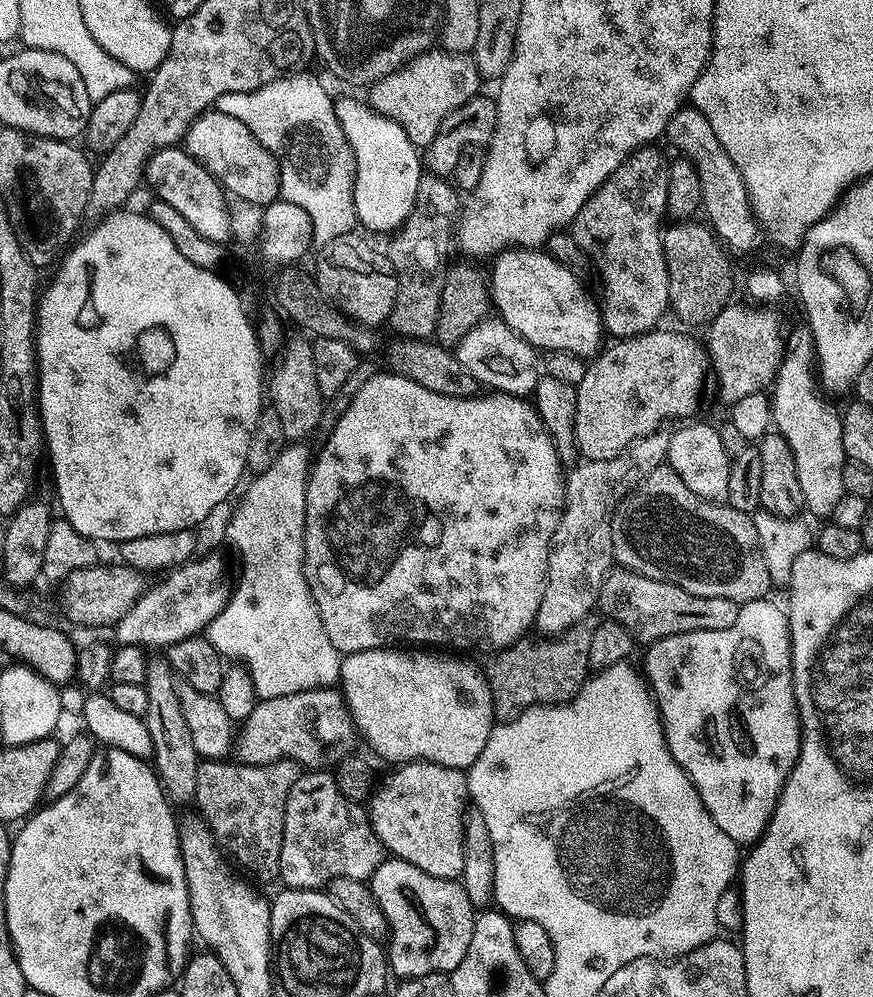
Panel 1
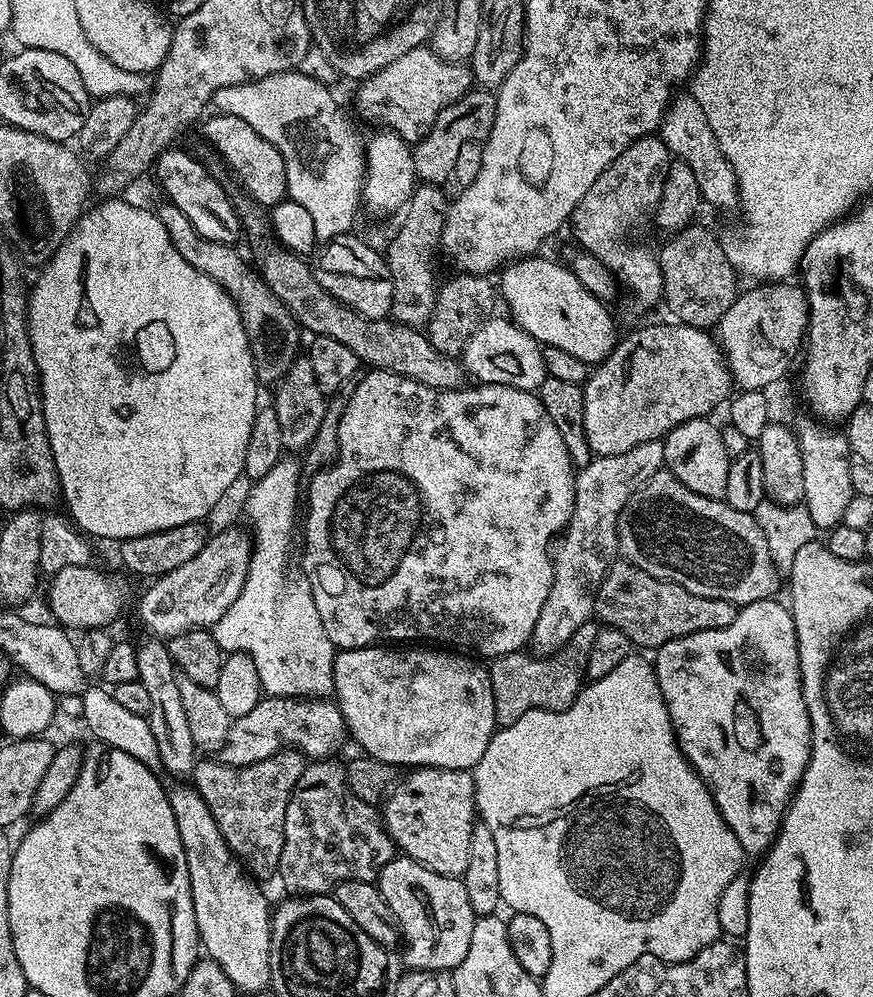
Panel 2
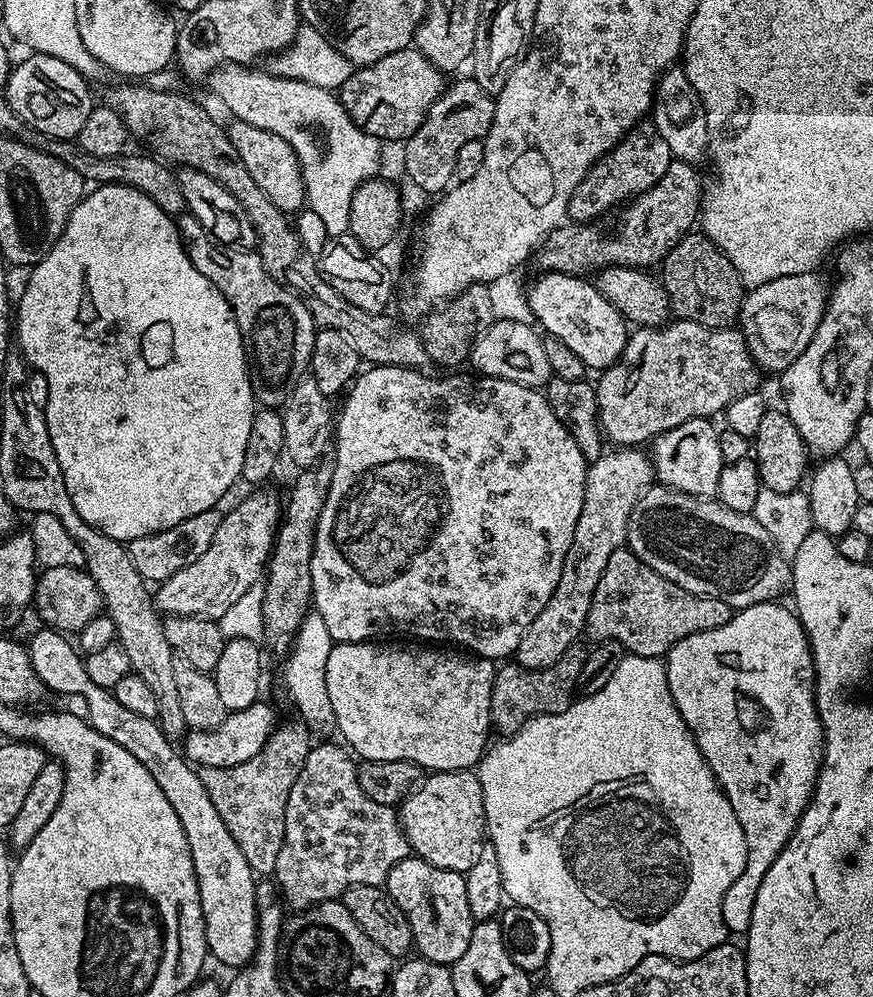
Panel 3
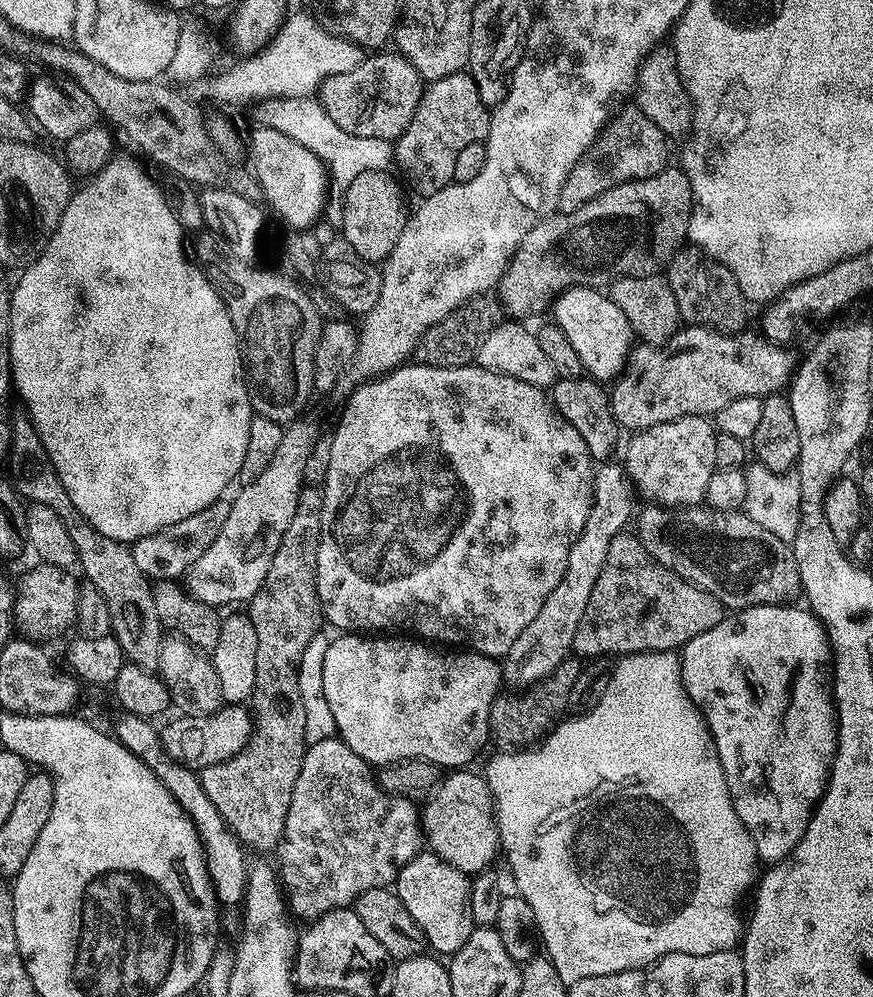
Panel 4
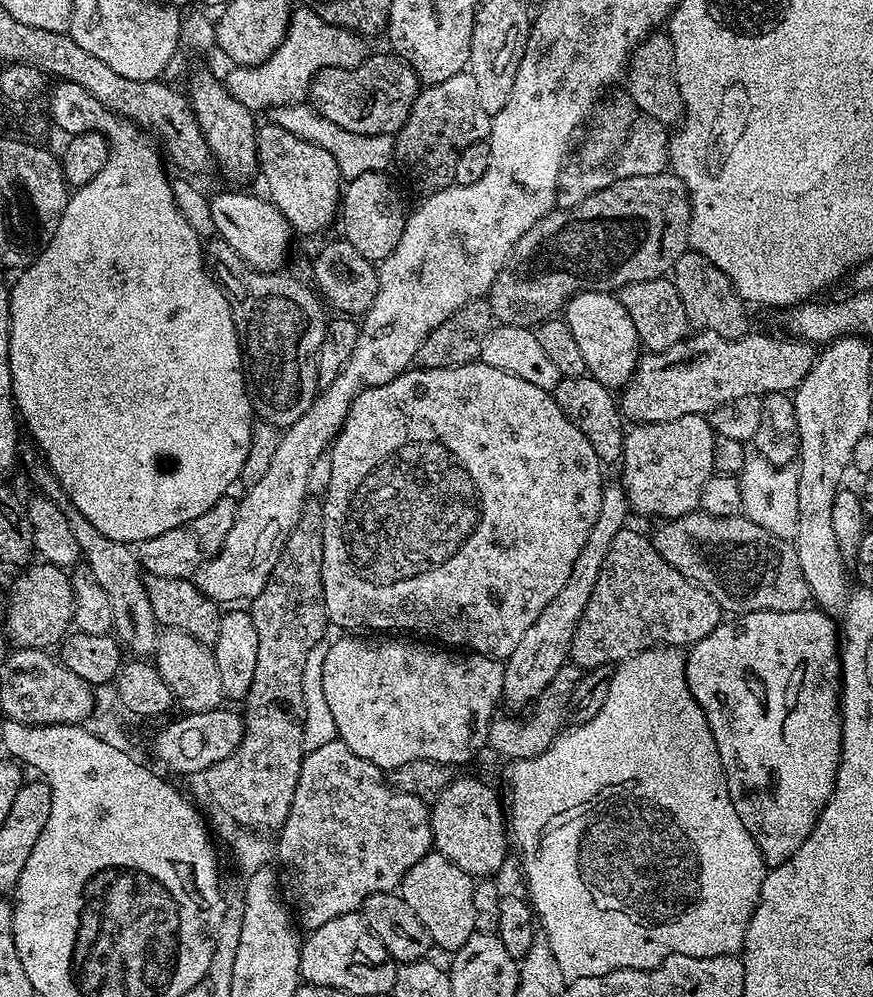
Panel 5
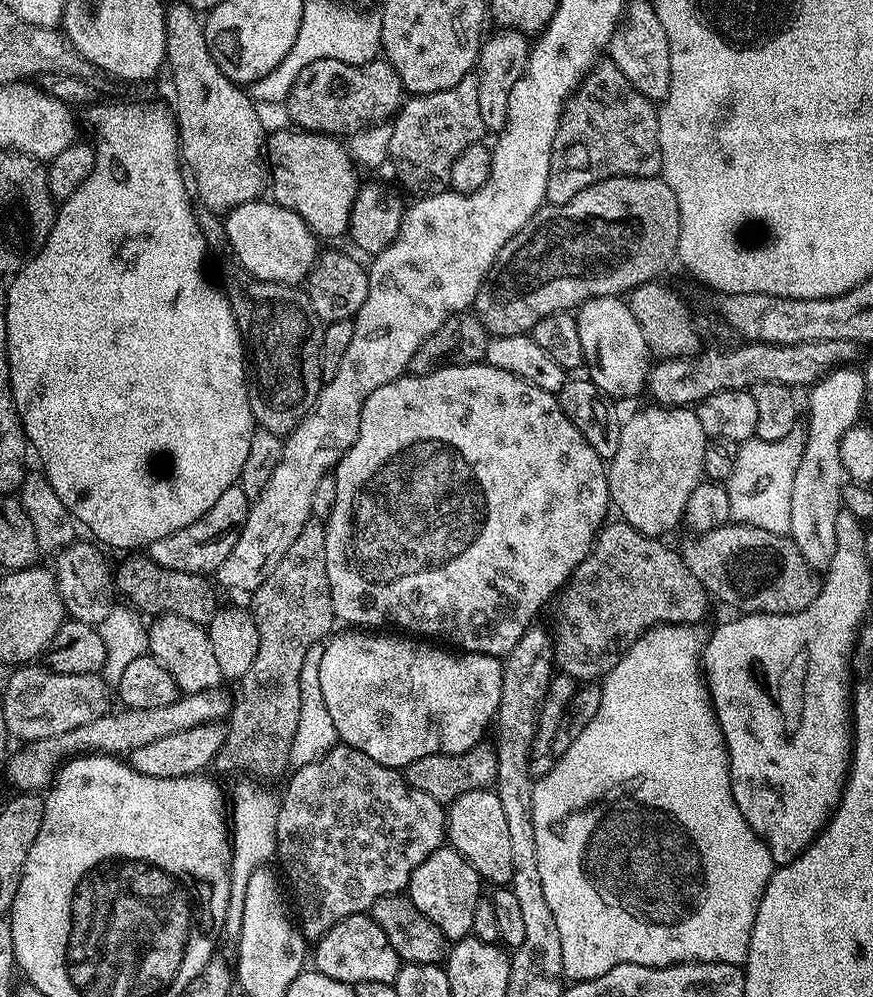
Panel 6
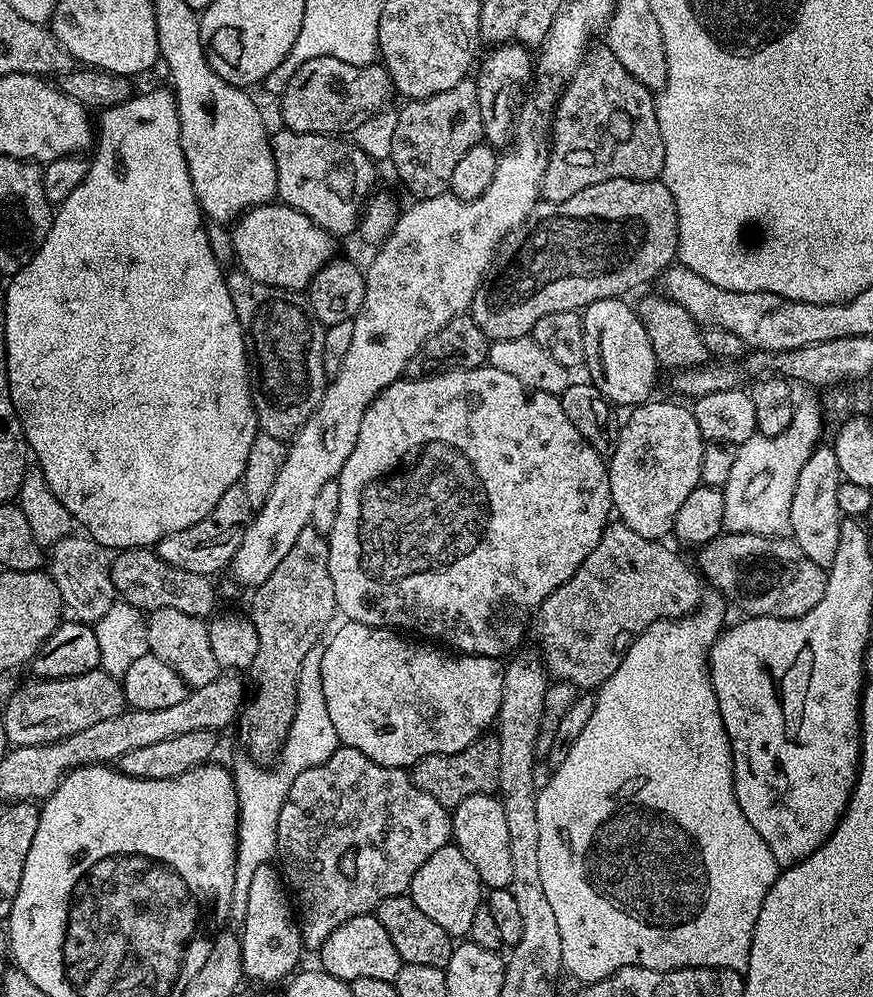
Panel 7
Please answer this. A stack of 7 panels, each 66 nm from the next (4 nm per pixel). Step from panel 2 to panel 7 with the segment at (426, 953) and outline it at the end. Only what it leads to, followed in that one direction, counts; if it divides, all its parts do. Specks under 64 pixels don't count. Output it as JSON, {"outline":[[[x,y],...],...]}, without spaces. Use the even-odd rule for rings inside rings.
{"outline":[[[450,842],[434,850],[434,854],[430,854],[430,858],[418,866],[418,874],[414,874],[412,879],[410,895],[414,906],[418,906],[418,910],[422,910],[422,914],[429,916],[433,922],[438,922],[438,926],[442,926],[449,936],[464,938],[470,930],[470,922],[474,922],[474,910],[478,910],[482,903],[480,891],[482,885],[478,870],[470,858],[466,858],[466,854],[462,854],[462,850]]]}

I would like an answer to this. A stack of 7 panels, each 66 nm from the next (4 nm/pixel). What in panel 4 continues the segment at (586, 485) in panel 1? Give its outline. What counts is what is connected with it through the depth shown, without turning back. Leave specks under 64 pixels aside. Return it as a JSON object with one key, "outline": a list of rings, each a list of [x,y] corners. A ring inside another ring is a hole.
{"outline":[[[604,462],[595,469],[592,477],[590,518],[586,518],[582,534],[572,544],[570,558],[566,562],[566,574],[562,574],[562,582],[558,582],[558,586],[550,590],[550,598],[542,602],[542,610],[538,610],[534,622],[530,622],[530,626],[526,626],[522,634],[518,634],[514,646],[510,646],[508,655],[503,657],[502,676],[507,683],[508,680],[512,683],[509,685],[536,684],[550,675],[563,660],[569,659],[580,623],[588,612],[586,602],[590,602],[594,582],[598,582],[598,574],[602,574],[602,566],[606,562],[606,554],[610,554],[614,538],[629,527],[637,507],[636,500],[638,501],[637,489],[623,463]]]}

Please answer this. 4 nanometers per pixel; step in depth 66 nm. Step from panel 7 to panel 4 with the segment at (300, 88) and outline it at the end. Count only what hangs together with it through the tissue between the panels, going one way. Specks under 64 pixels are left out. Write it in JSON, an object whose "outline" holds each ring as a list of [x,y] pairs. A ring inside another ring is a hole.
{"outline":[[[380,50],[365,55],[364,61],[346,74],[338,74],[325,81],[318,91],[318,99],[330,118],[358,138],[382,138],[396,141],[410,126],[420,101],[426,95],[426,81],[406,57],[395,51]]]}

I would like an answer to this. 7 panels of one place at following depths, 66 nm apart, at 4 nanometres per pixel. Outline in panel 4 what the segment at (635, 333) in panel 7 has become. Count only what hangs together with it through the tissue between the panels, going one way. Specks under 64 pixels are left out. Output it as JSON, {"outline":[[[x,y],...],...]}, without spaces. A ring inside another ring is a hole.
{"outline":[[[567,288],[556,296],[551,312],[551,319],[570,338],[578,358],[582,358],[585,373],[593,380],[615,381],[634,347],[634,333],[630,322],[626,322],[626,314],[614,306],[611,295],[595,288]]]}

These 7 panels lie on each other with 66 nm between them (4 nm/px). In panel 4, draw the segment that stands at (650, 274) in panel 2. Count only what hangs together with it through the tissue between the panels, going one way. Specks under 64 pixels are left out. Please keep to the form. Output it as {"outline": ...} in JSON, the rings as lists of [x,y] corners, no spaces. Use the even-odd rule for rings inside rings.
{"outline":[[[625,107],[619,115],[609,120],[607,128],[601,132],[589,152],[574,166],[560,191],[559,211],[578,210],[586,202],[598,198],[598,194],[619,184],[645,180],[669,167],[669,137],[664,136],[662,130],[658,130],[658,126],[654,126],[654,122],[650,122],[650,118],[640,112],[639,107],[631,107]]]}

